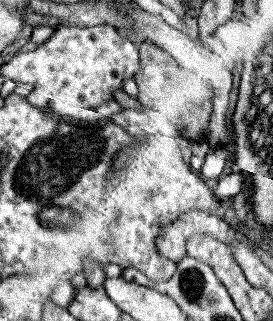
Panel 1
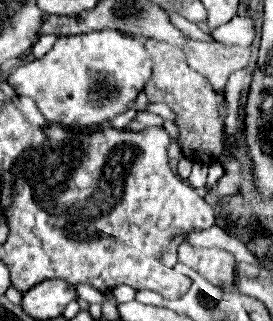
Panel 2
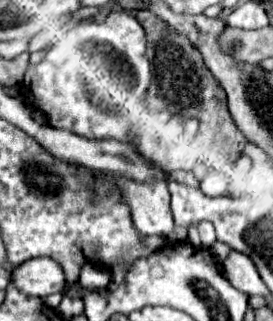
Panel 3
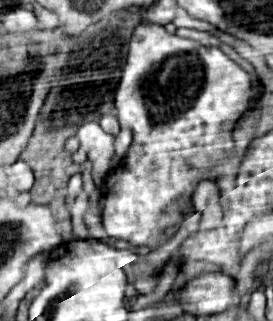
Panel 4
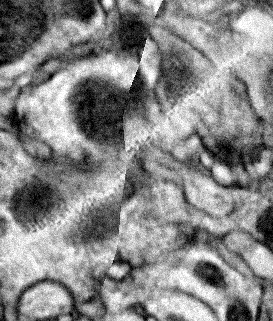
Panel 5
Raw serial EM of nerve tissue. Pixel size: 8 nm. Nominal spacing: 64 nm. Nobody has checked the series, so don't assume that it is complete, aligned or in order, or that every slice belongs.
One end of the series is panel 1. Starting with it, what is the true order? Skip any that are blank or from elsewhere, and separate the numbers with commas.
1, 2, 5, 3, 4

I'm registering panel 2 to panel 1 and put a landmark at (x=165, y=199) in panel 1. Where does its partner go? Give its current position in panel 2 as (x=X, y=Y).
(x=153, y=208)

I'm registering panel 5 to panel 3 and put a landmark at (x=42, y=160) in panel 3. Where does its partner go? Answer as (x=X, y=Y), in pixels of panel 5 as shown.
(x=38, y=192)

